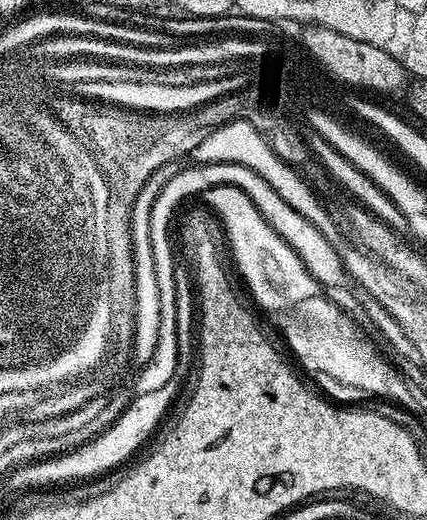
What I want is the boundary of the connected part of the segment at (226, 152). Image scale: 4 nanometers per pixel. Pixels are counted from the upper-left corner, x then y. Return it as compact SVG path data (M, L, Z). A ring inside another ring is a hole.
M238 119L234 123L223 124L220 129L216 129L208 137L204 137L204 141L200 141L200 145L196 145L192 159L198 165L235 163L252 169L253 173L259 174L288 205L292 205L292 209L296 209L296 213L300 213L300 217L307 218L327 239L334 239L334 226L331 226L330 220L327 218L330 211L325 206L322 207L323 200L315 194L313 188L293 167L280 159L273 147L270 146L266 136L253 123Z

